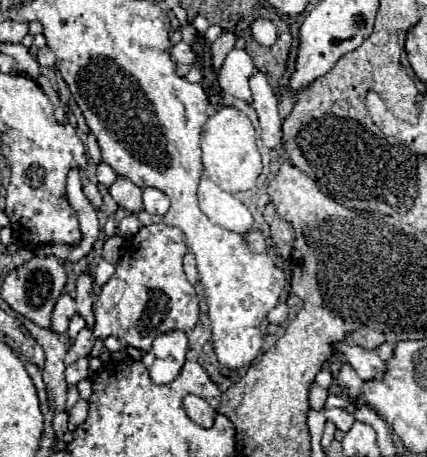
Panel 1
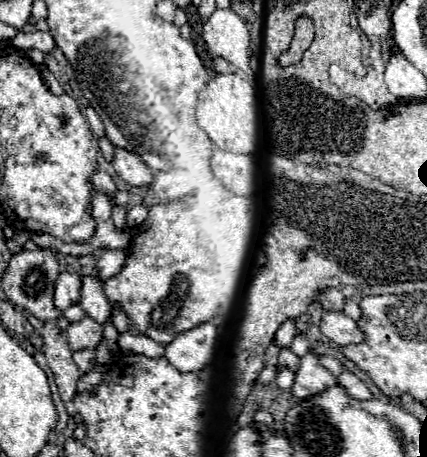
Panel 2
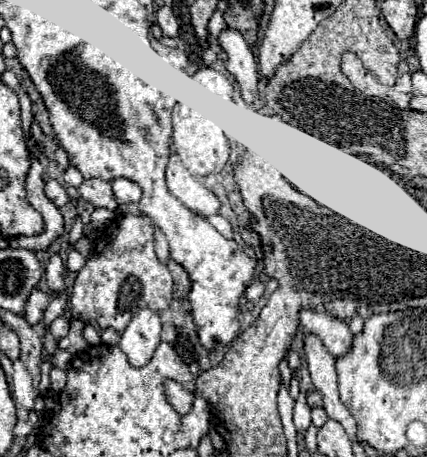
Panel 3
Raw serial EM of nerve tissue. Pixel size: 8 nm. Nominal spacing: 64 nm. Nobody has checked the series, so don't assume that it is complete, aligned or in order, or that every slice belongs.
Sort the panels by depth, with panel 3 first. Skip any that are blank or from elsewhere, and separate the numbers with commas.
3, 1, 2

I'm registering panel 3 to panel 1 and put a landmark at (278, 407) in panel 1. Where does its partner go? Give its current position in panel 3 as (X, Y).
(254, 390)

